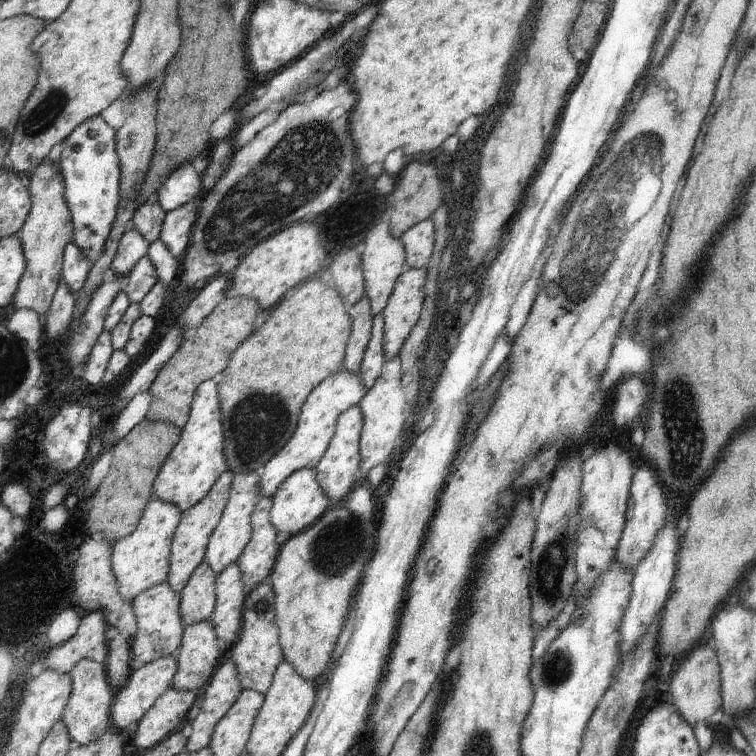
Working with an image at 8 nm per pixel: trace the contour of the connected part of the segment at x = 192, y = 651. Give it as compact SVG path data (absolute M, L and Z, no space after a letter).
M211 621L185 627L184 638L175 654L178 671L172 682L173 688L180 691L201 690L219 666L221 647Z

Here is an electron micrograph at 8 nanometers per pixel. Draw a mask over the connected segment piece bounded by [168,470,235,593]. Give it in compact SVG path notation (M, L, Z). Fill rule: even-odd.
M232 470L225 471L212 490L209 491L209 494L203 500L200 500L199 504L182 514L176 534L172 538L171 572L168 578L168 581L178 593L181 593L188 586L188 582L192 579L197 568L206 560L209 541L212 539L213 531L219 526L224 516L224 510L228 506L228 500L232 494L234 475Z

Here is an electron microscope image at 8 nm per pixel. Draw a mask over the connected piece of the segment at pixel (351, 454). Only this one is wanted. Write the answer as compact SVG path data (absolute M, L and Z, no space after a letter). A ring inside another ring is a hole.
M360 405L350 408L340 416L336 428L336 435L333 437L328 451L321 462L317 465L317 478L321 488L330 500L343 500L360 482L361 468L361 447L360 440L364 430L364 412Z

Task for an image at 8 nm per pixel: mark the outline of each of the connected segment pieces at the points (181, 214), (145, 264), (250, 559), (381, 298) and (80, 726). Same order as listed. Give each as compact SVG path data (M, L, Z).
M193 202L167 213L160 239L167 245L173 256L181 256L189 248L198 217Z
M145 255L142 259L139 259L139 262L136 262L132 271L128 274L124 291L132 303L139 305L159 281L160 276L155 265Z
M261 495L260 503L252 514L253 538L237 562L244 573L248 591L269 581L283 546L277 544L279 534L272 523L273 505L272 497Z
M381 220L367 234L365 241L360 245L362 253L362 266L365 270L366 296L372 304L372 315L379 316L385 310L389 298L393 294L400 276L408 270L406 250L401 239L394 237L389 222Z
M83 660L71 672L73 679L72 698L65 709L63 721L69 729L75 745L88 745L97 742L111 730L111 708L114 708L113 692L109 686L108 673L104 665L95 661Z

